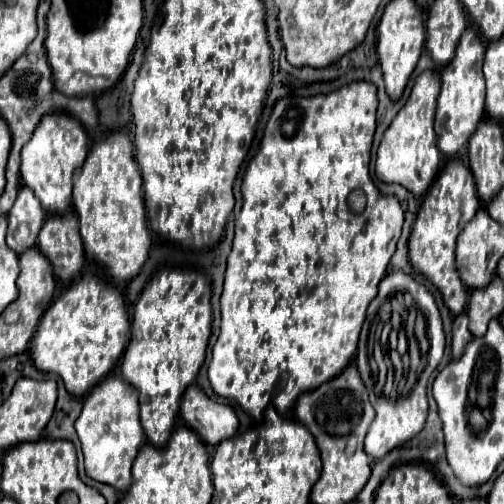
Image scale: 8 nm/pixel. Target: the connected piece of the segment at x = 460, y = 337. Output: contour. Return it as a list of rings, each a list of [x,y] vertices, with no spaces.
[[[466,311],[460,313],[456,319],[454,319],[454,331],[452,331],[452,355],[454,359],[458,359],[464,351],[464,345],[472,339],[472,333],[468,329],[468,315]]]

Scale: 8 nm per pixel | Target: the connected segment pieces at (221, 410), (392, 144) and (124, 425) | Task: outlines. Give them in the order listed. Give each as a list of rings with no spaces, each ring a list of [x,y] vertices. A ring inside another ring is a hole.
[[[198,385],[186,387],[180,403],[180,415],[208,445],[230,439],[238,429],[238,417],[230,405],[212,401]]]
[[[424,71],[416,79],[410,99],[398,111],[398,115],[386,129],[386,133],[380,141],[380,147],[378,147],[376,175],[386,183],[404,185],[416,197],[420,197],[428,191],[428,187],[432,185],[432,181],[440,169],[440,163],[442,163],[442,153],[438,151],[436,131],[434,131],[436,99],[438,99],[438,77],[434,75],[434,71]]]
[[[106,377],[84,397],[82,413],[76,419],[76,433],[82,443],[86,475],[118,491],[126,491],[132,483],[132,463],[144,443],[144,431],[138,419],[138,391],[122,383],[122,377]]]

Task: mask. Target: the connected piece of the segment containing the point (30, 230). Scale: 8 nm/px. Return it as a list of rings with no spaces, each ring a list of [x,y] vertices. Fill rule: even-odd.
[[[22,185],[18,189],[16,203],[8,213],[8,235],[6,235],[8,247],[14,249],[18,255],[34,247],[38,231],[44,223],[44,217],[46,217],[46,211],[38,203],[34,191]]]

